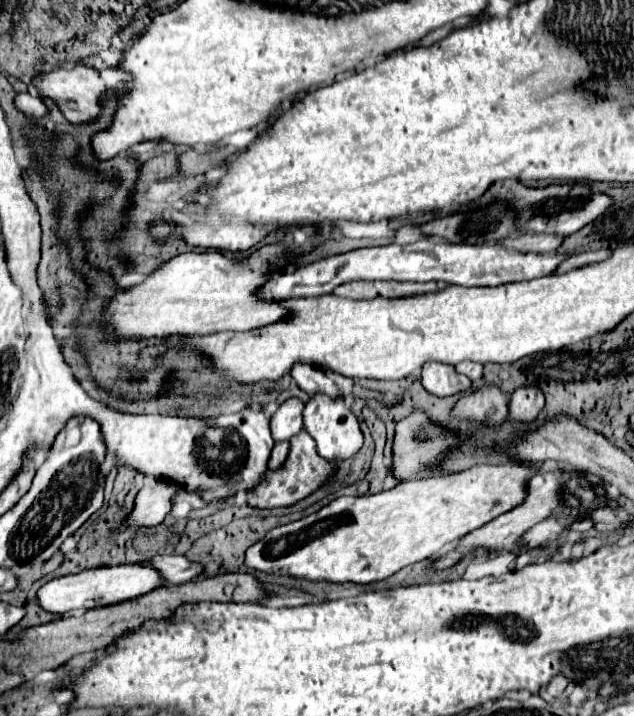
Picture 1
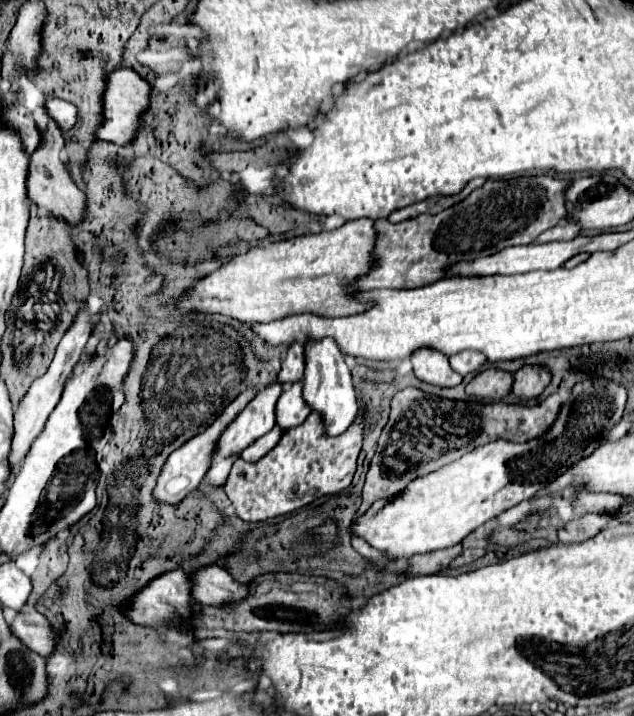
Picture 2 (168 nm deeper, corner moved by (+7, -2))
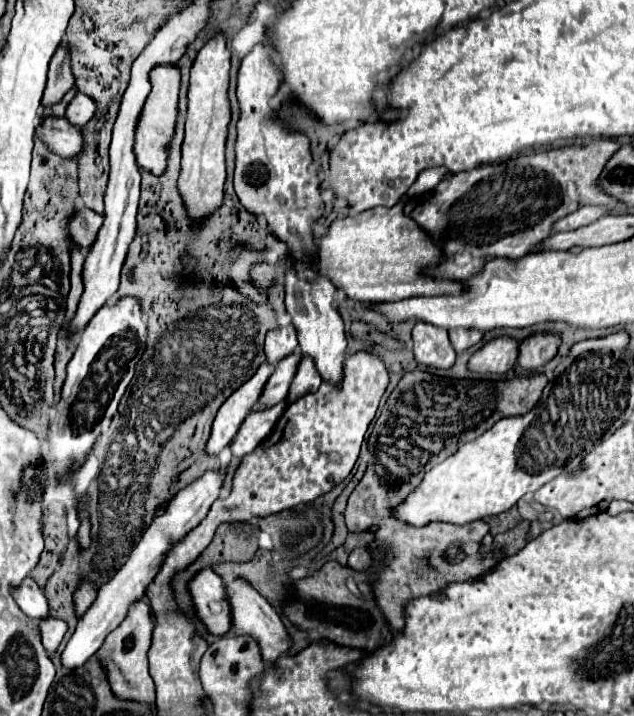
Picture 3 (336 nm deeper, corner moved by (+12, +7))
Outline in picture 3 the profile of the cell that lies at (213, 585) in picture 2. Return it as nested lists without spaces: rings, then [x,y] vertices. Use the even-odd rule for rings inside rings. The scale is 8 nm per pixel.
[[[230,580],[226,582],[230,606],[232,606],[232,620],[234,620],[234,632],[238,634],[250,634],[260,642],[262,658],[266,664],[276,664],[276,660],[292,648],[292,636],[288,634],[284,622],[276,614],[276,610],[246,582],[246,580]]]

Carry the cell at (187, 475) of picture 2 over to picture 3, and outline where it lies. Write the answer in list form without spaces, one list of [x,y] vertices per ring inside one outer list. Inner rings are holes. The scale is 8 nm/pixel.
[[[262,364],[258,368],[258,372],[246,382],[242,384],[218,410],[218,416],[212,424],[212,434],[210,440],[206,444],[208,454],[218,454],[224,446],[228,446],[228,442],[236,436],[240,424],[244,422],[244,418],[250,414],[250,410],[258,404],[258,398],[264,390],[264,384],[268,382],[268,378],[272,376],[272,366],[270,364]]]

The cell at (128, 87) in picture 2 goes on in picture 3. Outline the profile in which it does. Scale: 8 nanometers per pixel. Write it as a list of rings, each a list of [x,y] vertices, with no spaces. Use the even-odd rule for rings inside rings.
[[[158,66],[152,70],[150,82],[152,92],[144,104],[144,112],[136,126],[136,160],[138,164],[152,172],[154,176],[162,176],[168,166],[168,146],[174,138],[176,118],[178,118],[178,92],[180,92],[180,68],[178,66]]]

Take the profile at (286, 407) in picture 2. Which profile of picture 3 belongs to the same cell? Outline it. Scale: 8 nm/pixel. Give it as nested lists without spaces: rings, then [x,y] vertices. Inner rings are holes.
[[[304,356],[300,366],[298,366],[298,372],[296,372],[294,380],[292,380],[288,402],[296,402],[300,396],[304,396],[308,392],[316,392],[316,388],[320,384],[322,384],[322,376],[316,372],[316,366],[312,364],[312,360],[308,360]]]

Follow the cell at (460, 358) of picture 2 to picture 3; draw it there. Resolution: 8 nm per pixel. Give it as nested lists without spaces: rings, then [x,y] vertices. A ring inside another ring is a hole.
[[[454,328],[452,332],[450,332],[450,340],[452,340],[452,344],[454,344],[454,350],[460,354],[460,352],[464,352],[464,350],[468,350],[470,346],[474,346],[474,344],[478,344],[480,340],[482,340],[482,332],[476,332],[474,328]]]

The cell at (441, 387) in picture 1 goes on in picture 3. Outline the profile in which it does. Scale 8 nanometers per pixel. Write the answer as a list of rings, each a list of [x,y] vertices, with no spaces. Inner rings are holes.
[[[416,322],[412,330],[416,360],[424,366],[450,368],[456,360],[456,352],[448,338],[448,330],[436,328],[434,324]]]

